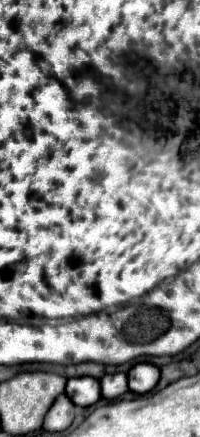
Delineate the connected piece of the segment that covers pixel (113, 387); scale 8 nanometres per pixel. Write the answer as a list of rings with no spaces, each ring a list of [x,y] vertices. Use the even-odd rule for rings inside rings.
[[[124,372],[106,374],[100,380],[100,384],[102,384],[102,398],[106,398],[106,400],[116,400],[128,390],[128,380],[126,380]]]

